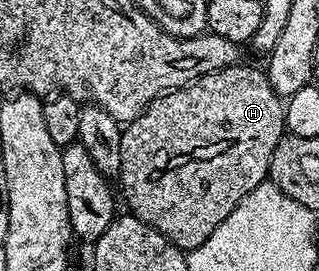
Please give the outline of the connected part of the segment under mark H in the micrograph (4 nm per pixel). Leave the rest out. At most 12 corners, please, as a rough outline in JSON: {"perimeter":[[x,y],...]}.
{"perimeter":[[261,66],[122,128],[121,198],[184,253],[267,182],[287,134]]}

